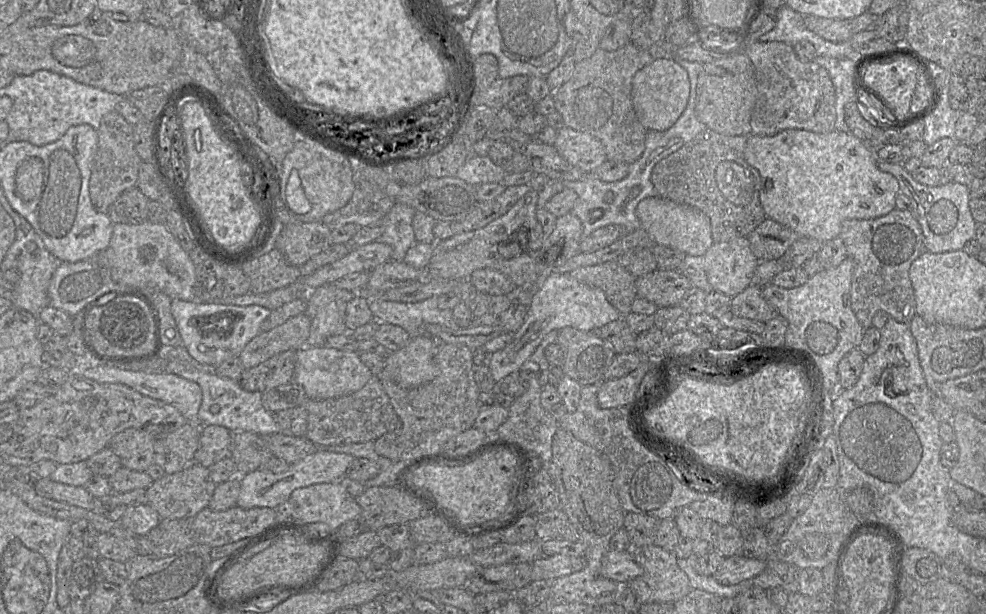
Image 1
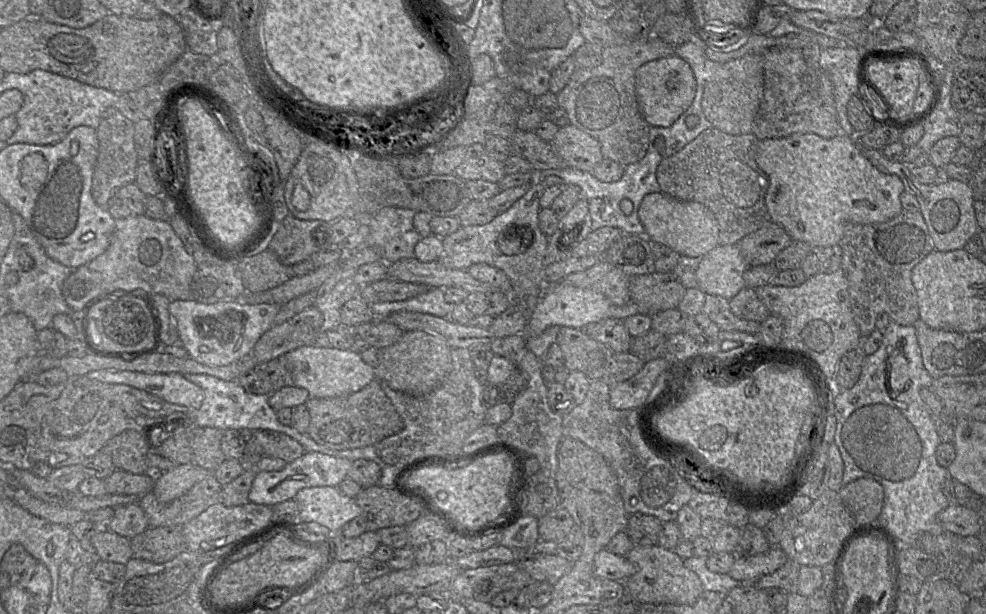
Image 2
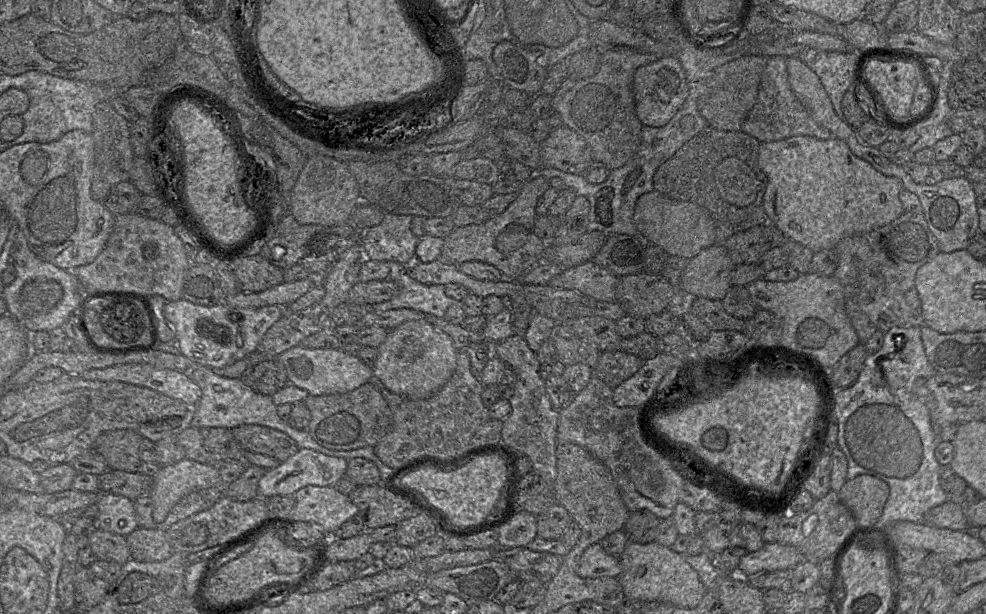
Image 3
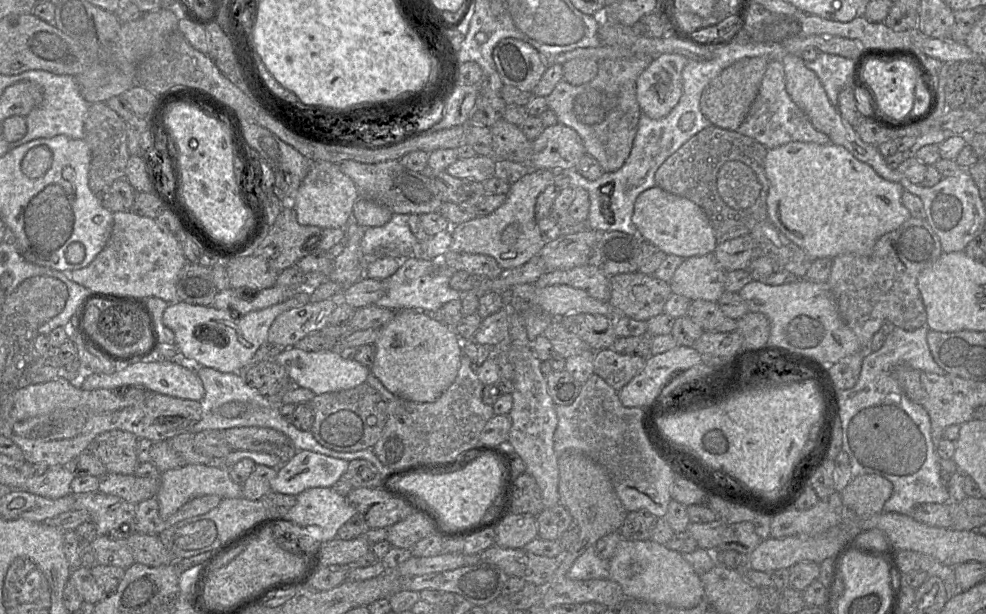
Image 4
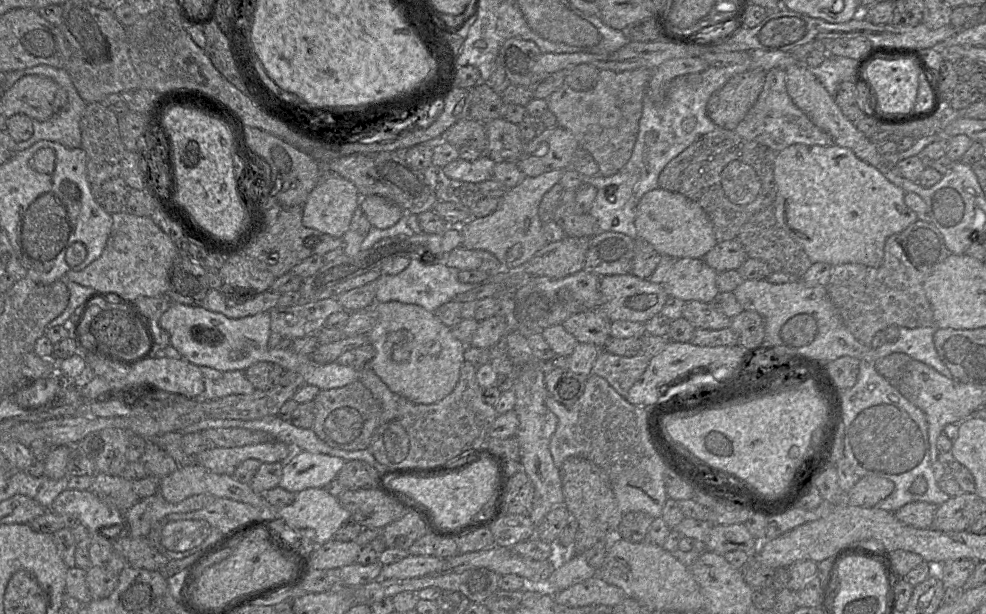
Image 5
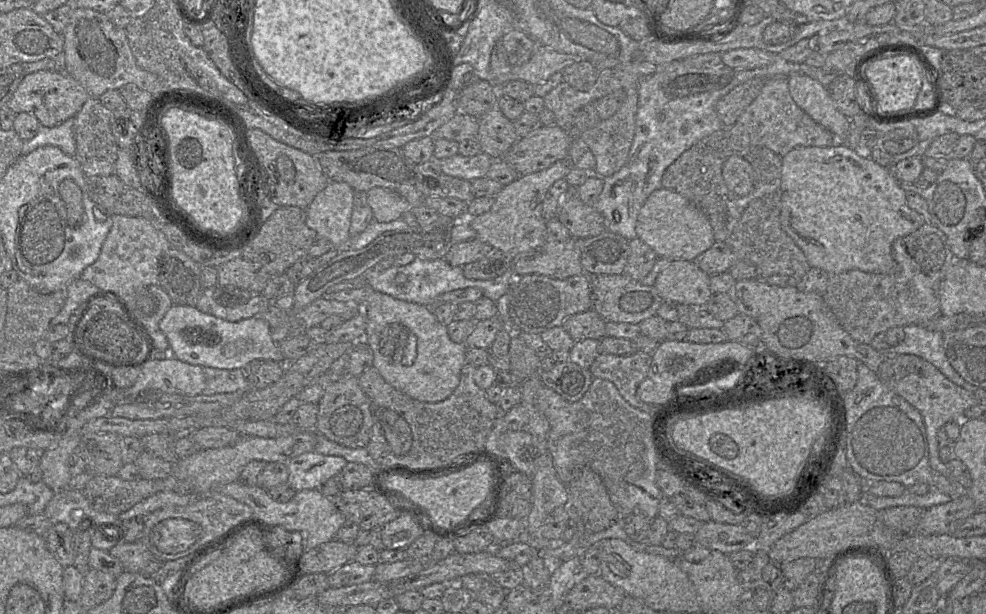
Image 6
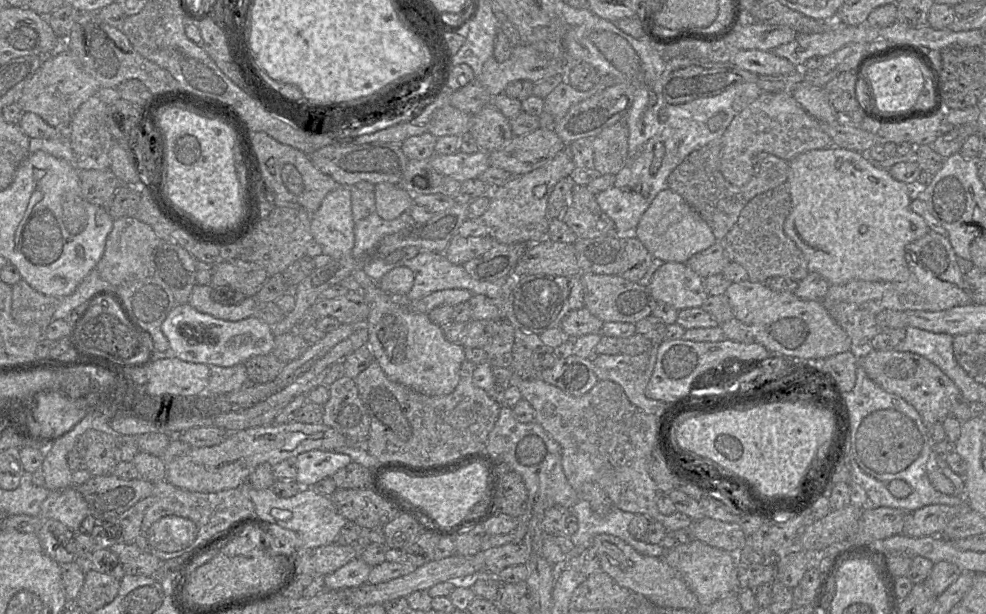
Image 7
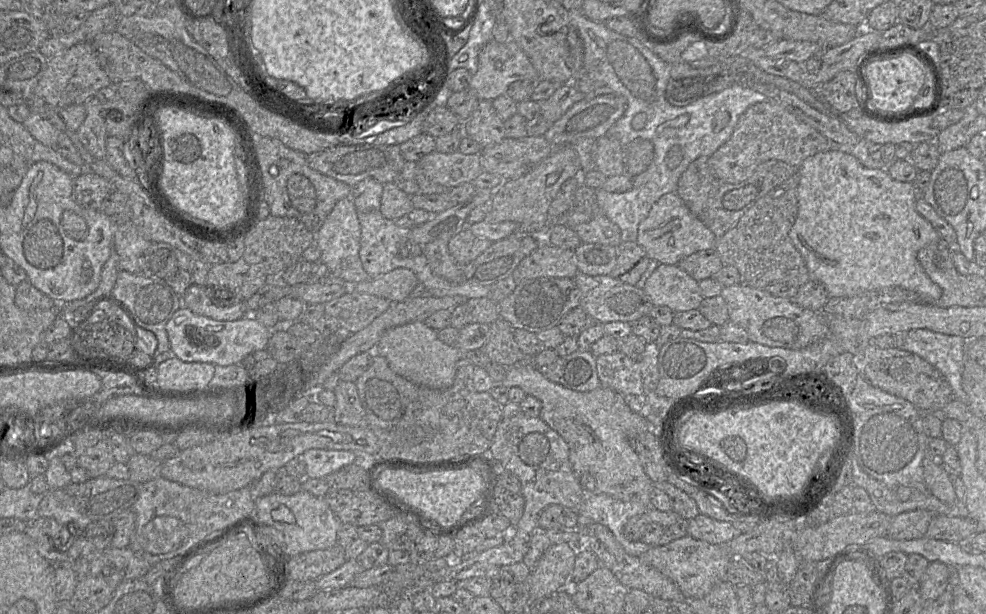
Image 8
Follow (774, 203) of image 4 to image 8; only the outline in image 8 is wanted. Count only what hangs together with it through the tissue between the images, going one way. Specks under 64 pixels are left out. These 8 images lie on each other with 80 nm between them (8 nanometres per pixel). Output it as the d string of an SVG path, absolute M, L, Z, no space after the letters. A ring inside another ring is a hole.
M836 148L806 158L797 167L797 174L798 213L789 236L800 252L810 278L825 286L829 298L850 297L883 288L901 287L915 292L921 302L936 304L942 290L928 277L917 260L917 253L941 238L915 209L919 194L914 183L892 179L885 168L866 168L853 155Z

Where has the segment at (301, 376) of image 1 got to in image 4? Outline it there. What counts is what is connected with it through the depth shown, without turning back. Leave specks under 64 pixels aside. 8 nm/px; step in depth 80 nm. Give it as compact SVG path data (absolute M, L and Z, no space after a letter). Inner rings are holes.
M289 347L279 353L274 361L283 366L294 386L310 389L315 395L354 388L366 382L370 369L356 360L344 359L339 350L308 352Z

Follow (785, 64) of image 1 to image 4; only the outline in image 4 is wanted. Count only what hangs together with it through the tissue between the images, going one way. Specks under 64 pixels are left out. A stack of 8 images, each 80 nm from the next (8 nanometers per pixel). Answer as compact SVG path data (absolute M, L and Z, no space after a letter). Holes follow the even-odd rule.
M770 60L763 76L759 92L737 131L753 138L768 149L793 141L828 144L828 135L818 131L808 116L793 102L785 87L785 72L781 60Z

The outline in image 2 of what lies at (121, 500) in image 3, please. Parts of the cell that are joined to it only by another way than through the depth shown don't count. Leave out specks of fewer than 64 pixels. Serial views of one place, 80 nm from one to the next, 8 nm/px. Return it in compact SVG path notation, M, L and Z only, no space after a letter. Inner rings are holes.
M131 503L115 509L108 529L121 536L132 539L149 527L148 519L139 505Z

